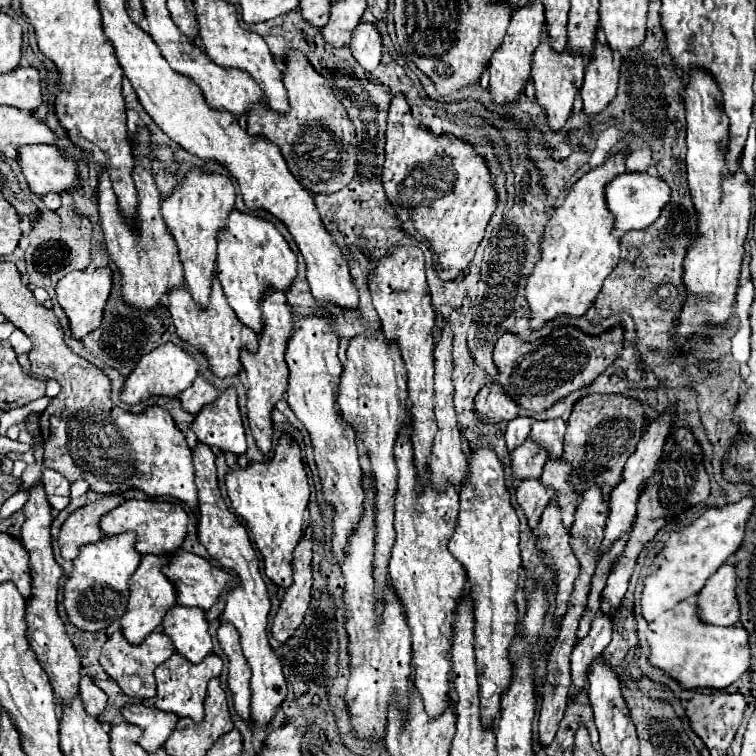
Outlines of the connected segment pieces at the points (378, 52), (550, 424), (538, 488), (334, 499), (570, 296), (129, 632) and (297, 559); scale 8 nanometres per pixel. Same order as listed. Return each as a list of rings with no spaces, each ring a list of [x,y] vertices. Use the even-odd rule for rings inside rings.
[[[358,24],[352,32],[352,40],[348,44],[356,62],[366,70],[372,72],[378,68],[382,58],[382,40],[380,32],[374,24]]]
[[[556,418],[556,420],[546,420],[546,422],[534,422],[530,438],[544,446],[544,450],[548,452],[548,458],[560,458],[564,432],[566,432],[566,422]]]
[[[524,480],[516,488],[516,502],[524,510],[524,516],[528,520],[528,528],[536,530],[540,516],[544,508],[552,502],[554,492],[548,488],[542,488],[540,480]]]
[[[306,316],[300,320],[300,328],[294,330],[286,350],[286,364],[290,368],[286,402],[290,404],[296,418],[302,422],[306,432],[310,434],[310,442],[314,448],[314,462],[322,482],[322,498],[328,506],[332,506],[334,512],[332,556],[336,564],[342,564],[350,536],[354,534],[364,512],[362,508],[364,474],[358,460],[360,454],[358,454],[354,430],[348,428],[348,424],[344,424],[342,414],[338,412],[336,398],[338,398],[342,366],[338,360],[340,340],[334,336],[332,328],[336,328],[336,320],[330,316]]]
[[[626,154],[610,156],[604,164],[584,174],[548,220],[540,238],[540,258],[526,278],[524,290],[530,310],[530,330],[540,330],[558,316],[584,316],[600,294],[606,276],[618,264],[620,244],[612,232],[614,220],[604,200],[604,186],[624,172],[624,158]]]
[[[146,554],[146,556],[142,556],[138,570],[132,574],[132,580],[128,586],[130,588],[128,608],[126,608],[124,616],[120,618],[120,630],[130,644],[142,644],[144,638],[162,624],[162,616],[176,604],[174,584],[160,572],[164,564],[168,564],[168,556]]]
[[[304,536],[294,550],[294,560],[292,560],[294,582],[284,592],[280,610],[274,616],[274,624],[272,624],[272,636],[278,642],[286,642],[296,632],[308,610],[310,588],[312,588],[310,560],[312,560],[312,538]]]

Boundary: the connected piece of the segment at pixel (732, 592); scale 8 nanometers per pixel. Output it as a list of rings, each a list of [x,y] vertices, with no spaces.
[[[732,564],[720,566],[696,598],[698,616],[706,624],[736,626],[740,620],[740,606],[736,600],[736,570]]]

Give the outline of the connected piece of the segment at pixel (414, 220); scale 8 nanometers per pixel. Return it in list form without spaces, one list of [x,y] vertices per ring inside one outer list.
[[[402,94],[392,98],[388,108],[388,126],[386,126],[386,160],[382,166],[382,186],[388,198],[388,204],[396,210],[396,218],[402,222],[402,230],[416,240],[430,244],[436,254],[436,266],[440,280],[454,280],[466,272],[468,264],[474,258],[478,244],[484,238],[484,228],[496,210],[496,192],[492,188],[492,178],[486,162],[474,152],[474,148],[454,136],[434,136],[422,130],[406,104]]]

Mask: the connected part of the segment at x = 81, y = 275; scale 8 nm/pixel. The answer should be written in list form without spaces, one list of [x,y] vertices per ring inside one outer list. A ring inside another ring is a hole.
[[[96,268],[94,272],[70,272],[56,284],[56,300],[62,306],[64,314],[70,322],[70,336],[80,340],[88,332],[96,330],[102,322],[102,308],[110,296],[112,288],[112,272],[108,268]]]

